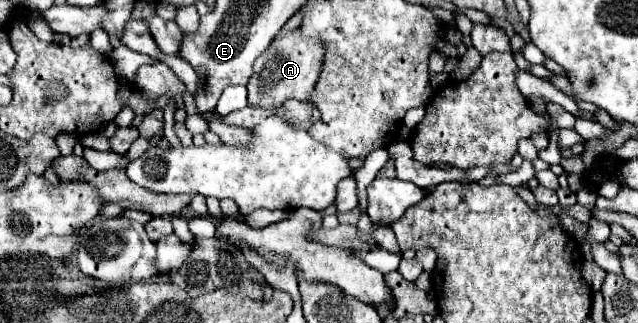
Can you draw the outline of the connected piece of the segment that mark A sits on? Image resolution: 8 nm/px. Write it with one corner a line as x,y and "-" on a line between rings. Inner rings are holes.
294,29
272,45
254,61
254,73
248,81
248,105
252,107
280,107
286,99
308,101
318,81
322,67
322,43
302,39
300,31

